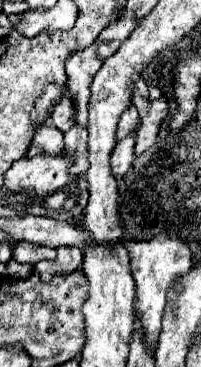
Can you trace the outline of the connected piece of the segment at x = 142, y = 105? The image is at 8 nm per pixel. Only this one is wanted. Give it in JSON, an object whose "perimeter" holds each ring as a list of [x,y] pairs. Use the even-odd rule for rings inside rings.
{"perimeter":[[[137,78],[137,84],[133,86],[133,104],[137,106],[139,116],[143,118],[149,108],[149,92],[147,92],[147,84],[143,78]]]}

